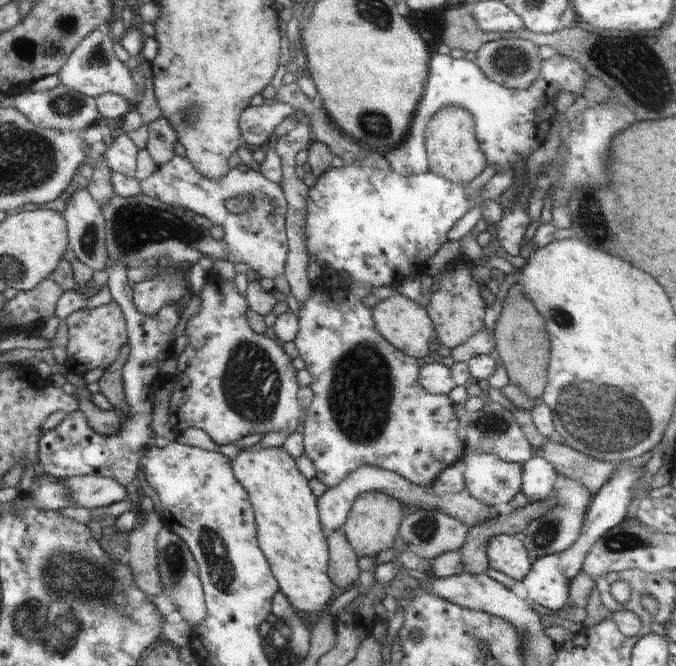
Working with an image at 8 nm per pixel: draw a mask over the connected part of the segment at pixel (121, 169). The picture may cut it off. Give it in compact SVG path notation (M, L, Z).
M122 131L114 134L112 146L107 148L101 157L107 162L111 172L122 173L128 178L136 178L134 174L138 150L130 137Z

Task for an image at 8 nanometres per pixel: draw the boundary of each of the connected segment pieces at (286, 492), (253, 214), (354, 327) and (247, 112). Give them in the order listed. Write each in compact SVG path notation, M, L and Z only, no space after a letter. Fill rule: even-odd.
M260 443L245 448L237 448L233 458L234 472L238 472L238 480L246 484L246 492L254 496L253 513L256 514L257 541L260 550L272 566L273 575L281 584L283 594L286 596L296 612L302 617L308 618L307 614L319 614L320 610L328 604L332 596L330 580L328 580L328 548L326 538L322 534L322 527L318 520L319 508L316 508L316 498L312 496L308 488L308 479L297 467L297 461L282 447L264 447Z
M174 155L166 164L157 167L156 172L147 179L140 180L141 193L170 206L178 206L186 209L190 214L202 214L210 219L214 226L224 228L224 236L221 241L226 244L227 260L232 264L246 264L250 266L256 275L256 279L271 283L278 276L285 276L285 262L289 251L286 232L286 211L287 200L278 183L272 182L256 169L248 169L241 172L238 169L230 169L230 172L222 179L206 178L200 171L197 171L193 164L186 157ZM241 194L249 194L253 198L253 208L243 213L229 211L228 202Z
M312 286L311 295L307 298L305 303L300 305L300 317L298 317L299 331L293 340L298 348L299 356L306 364L306 370L308 370L312 376L310 387L314 393L314 399L307 411L307 420L304 421L304 432L302 436L304 453L306 453L306 456L310 458L312 464L316 467L317 475L315 477L318 478L320 482L323 482L328 489L334 488L356 469L364 465L370 465L395 472L411 483L432 486L432 484L436 482L438 475L440 475L446 467L450 467L454 462L457 462L458 458L456 458L456 456L460 456L460 454L464 454L465 452L464 442L458 440L458 420L456 420L454 410L452 410L452 399L446 395L434 395L426 392L426 389L421 387L420 368L416 359L397 349L381 335L380 330L377 328L376 321L373 319L373 309L364 306L360 298L355 298L351 294L350 289L344 290L344 288L340 288L330 290L326 287L324 290L316 290L314 289L315 287L316 286Z
M280 101L257 107L250 105L250 108L245 108L241 114L242 136L245 136L249 147L265 148L272 142L276 127L286 118L291 119L295 115L298 115L298 112L293 105Z

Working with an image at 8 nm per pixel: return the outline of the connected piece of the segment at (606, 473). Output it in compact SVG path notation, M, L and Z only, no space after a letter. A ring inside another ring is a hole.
M547 440L541 446L541 449L535 452L534 456L542 457L544 460L550 461L558 476L569 477L572 480L580 481L583 485L586 485L586 488L590 489L592 494L596 494L599 488L602 488L610 480L612 473L617 471L618 466L616 463L601 461L596 457L582 454L559 440L558 443L554 443L554 440Z

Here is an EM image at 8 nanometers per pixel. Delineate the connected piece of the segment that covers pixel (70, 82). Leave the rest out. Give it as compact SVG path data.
M100 28L92 31L81 42L80 46L72 52L68 62L58 72L59 84L63 84L86 96L91 96L93 99L104 93L116 93L127 98L130 104L136 106L142 99L142 95L131 77L131 71L114 53L113 42L114 38L109 31Z

